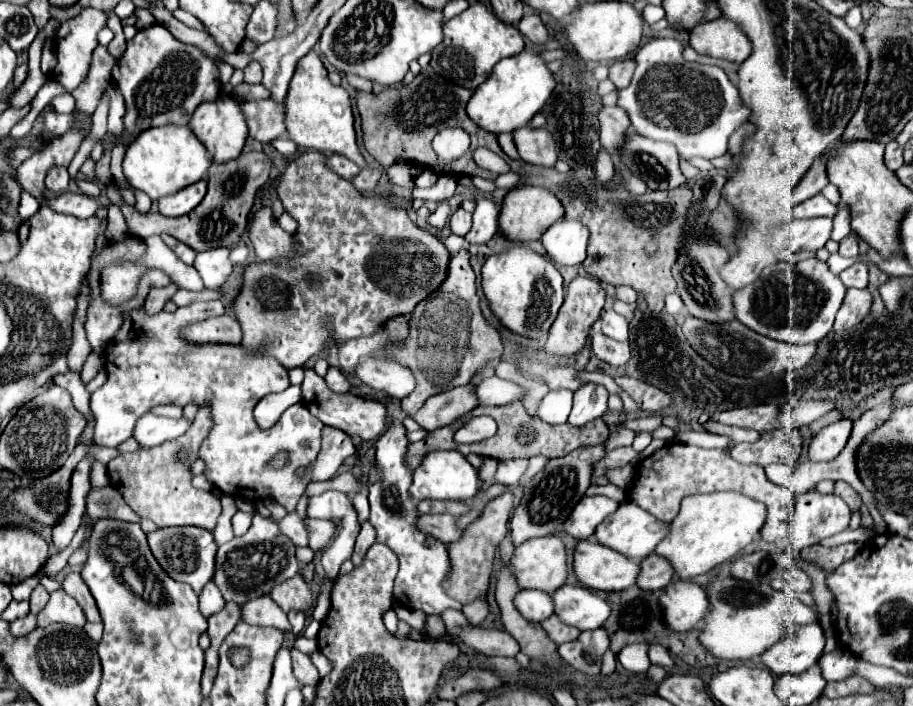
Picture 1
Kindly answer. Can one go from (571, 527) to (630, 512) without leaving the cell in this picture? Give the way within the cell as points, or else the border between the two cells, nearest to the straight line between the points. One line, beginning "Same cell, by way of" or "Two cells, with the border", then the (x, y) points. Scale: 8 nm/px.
Two cells, with the border (593, 537), (596, 527), (599, 527), (600, 523), (604, 522), (604, 519), (607, 519), (612, 513), (616, 512), (616, 509), (619, 507), (619, 501)

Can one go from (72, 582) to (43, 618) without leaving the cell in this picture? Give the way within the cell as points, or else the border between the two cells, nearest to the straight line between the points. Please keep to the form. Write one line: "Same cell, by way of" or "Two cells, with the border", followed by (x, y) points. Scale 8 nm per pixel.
Two cells, with the border (61, 588), (68, 595), (70, 595), (70, 597), (73, 597), (78, 602), (78, 605), (80, 605), (82, 611), (84, 611), (87, 620)

